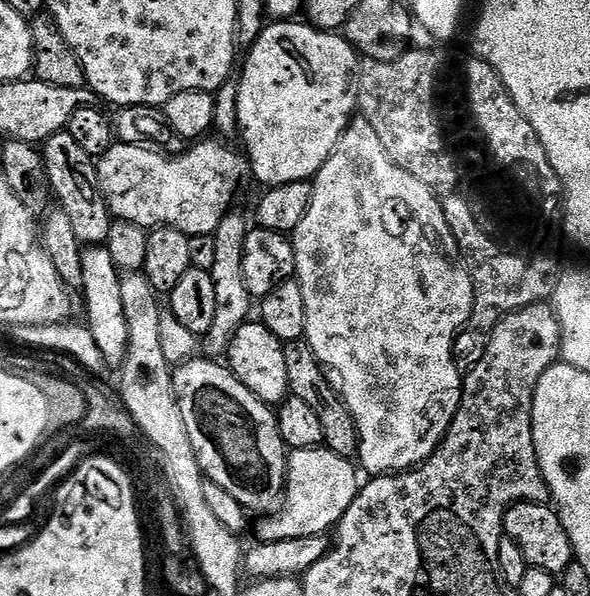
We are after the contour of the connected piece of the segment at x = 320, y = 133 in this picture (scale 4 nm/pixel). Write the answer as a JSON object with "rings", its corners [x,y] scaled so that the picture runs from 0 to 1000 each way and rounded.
{"rings":[[[466,35],[447,44],[417,92],[419,101],[408,106],[412,128],[402,133],[402,220],[407,228],[412,225],[410,252],[424,292],[432,292],[434,304],[446,307],[447,315],[532,302],[598,198],[602,81],[580,57],[544,52],[514,35]]]}

